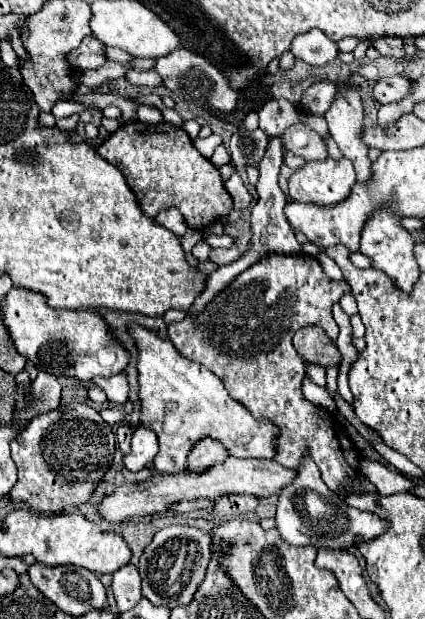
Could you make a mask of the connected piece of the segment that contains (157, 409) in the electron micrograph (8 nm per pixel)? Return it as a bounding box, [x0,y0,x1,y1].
[132,325,274,473]

